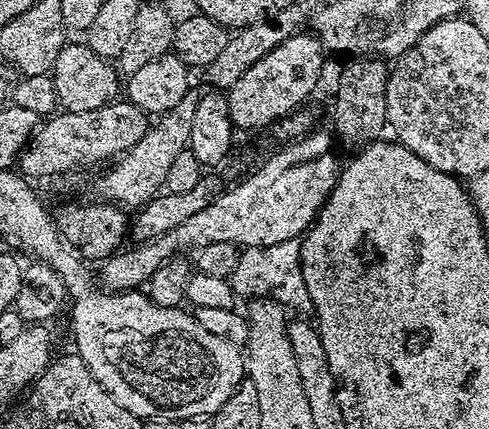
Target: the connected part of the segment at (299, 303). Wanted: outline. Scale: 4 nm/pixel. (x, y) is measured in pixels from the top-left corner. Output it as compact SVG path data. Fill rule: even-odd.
M302 240L279 241L279 245L270 247L244 248L241 264L235 269L231 282L234 296L249 295L253 299L274 299L275 302L298 307L298 312L314 306L305 271L302 267ZM290 303L290 304L289 304Z

